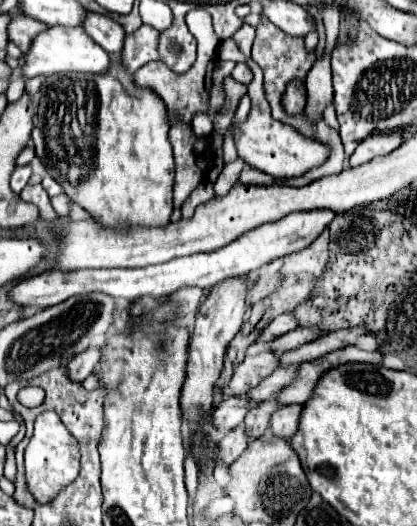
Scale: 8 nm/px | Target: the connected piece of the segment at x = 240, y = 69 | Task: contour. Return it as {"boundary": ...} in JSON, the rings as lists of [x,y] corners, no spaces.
{"boundary":[[[236,64],[234,72],[232,72],[232,78],[238,80],[240,84],[250,84],[250,80],[252,80],[252,70],[250,70],[246,64]]]}

